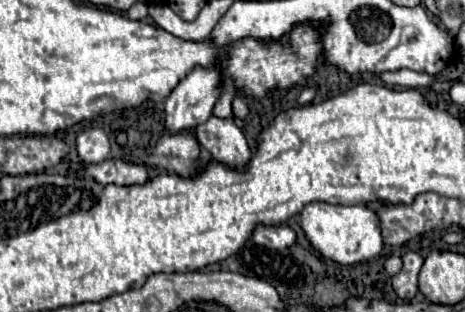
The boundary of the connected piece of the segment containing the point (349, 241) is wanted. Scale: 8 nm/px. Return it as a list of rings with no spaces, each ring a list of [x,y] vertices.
[[[310,202],[300,212],[300,226],[310,244],[326,258],[338,264],[356,264],[380,254],[384,242],[380,232],[380,218],[368,206],[332,206],[326,202]]]

